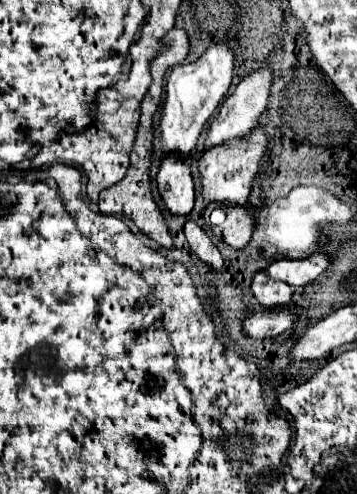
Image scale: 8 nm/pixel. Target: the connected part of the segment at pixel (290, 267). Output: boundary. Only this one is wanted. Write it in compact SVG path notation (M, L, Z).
M316 251L314 255L306 257L306 259L280 259L274 261L266 273L272 279L284 281L292 287L304 287L308 283L312 283L320 273L326 271L326 267L330 265L330 255L324 251Z

